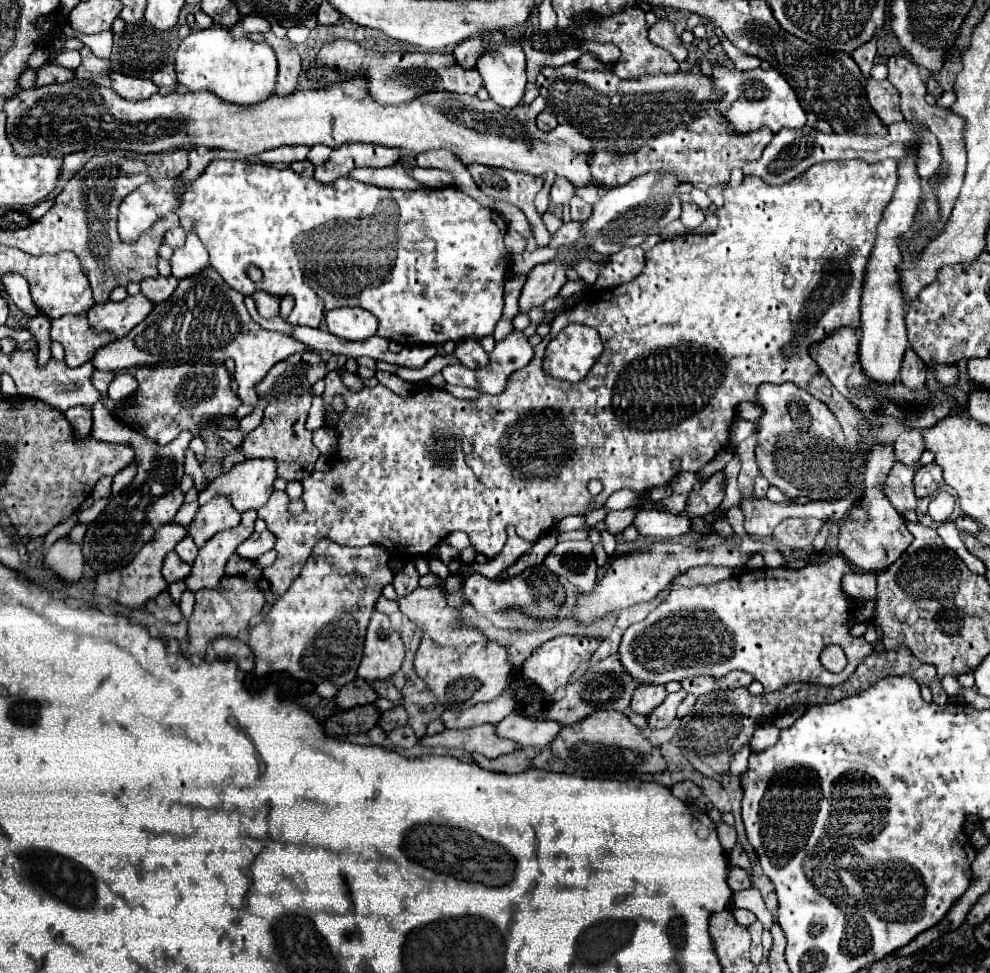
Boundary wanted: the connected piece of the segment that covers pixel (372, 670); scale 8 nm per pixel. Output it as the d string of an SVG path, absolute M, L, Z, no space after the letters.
M374 613L366 631L364 655L358 667L358 677L368 683L386 681L398 673L404 659L404 645L398 633L390 627L390 619Z

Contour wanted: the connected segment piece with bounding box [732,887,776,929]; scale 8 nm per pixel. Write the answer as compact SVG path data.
M748 887L748 889L742 889L742 891L736 891L732 895L732 903L734 907L742 907L742 909L748 909L752 911L760 923L764 923L766 929L770 929L776 921L776 917L764 907L764 901L762 901L762 895L756 887Z

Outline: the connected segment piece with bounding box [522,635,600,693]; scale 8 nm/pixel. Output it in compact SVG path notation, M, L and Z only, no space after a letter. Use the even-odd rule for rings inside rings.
M562 635L562 637L554 637L550 641L546 641L542 647L538 647L522 665L522 677L536 683L544 693L554 693L560 687L566 687L570 675L582 665L586 663L592 653L598 649L600 639L594 637L572 637L572 635Z

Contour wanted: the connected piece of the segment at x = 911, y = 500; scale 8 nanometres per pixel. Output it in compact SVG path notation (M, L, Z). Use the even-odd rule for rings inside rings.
M894 463L892 471L888 473L886 485L884 485L884 493L888 495L890 503L894 505L894 509L900 515L904 515L904 511L916 507L916 495L914 495L914 485L912 485L914 471L916 471L916 467L906 467L902 463Z

